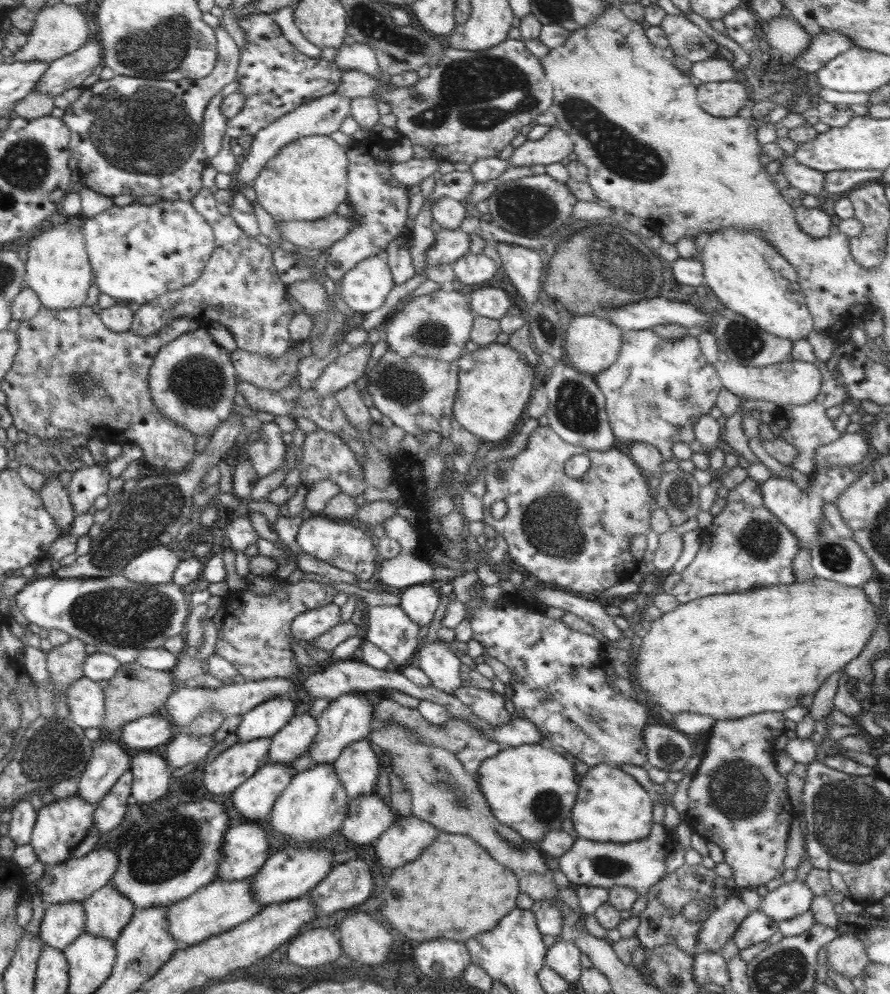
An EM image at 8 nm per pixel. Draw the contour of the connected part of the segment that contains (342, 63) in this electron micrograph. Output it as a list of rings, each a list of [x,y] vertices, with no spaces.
[[[353,43],[352,45],[343,45],[338,49],[333,64],[343,72],[358,70],[358,72],[374,75],[381,72],[378,62],[376,54],[368,46]]]

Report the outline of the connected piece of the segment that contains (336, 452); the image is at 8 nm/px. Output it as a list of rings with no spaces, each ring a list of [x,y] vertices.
[[[319,428],[308,435],[306,434],[301,450],[303,456],[299,470],[302,482],[294,497],[286,503],[286,510],[288,510],[290,517],[300,516],[305,509],[306,494],[312,486],[322,480],[334,482],[338,486],[339,492],[348,494],[355,500],[362,497],[366,488],[363,464],[358,462],[356,454],[352,452],[352,448],[350,448],[346,440],[330,431]]]

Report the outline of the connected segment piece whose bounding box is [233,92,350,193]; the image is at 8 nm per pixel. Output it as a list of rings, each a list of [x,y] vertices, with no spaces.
[[[337,92],[320,96],[316,100],[310,100],[308,104],[302,104],[302,107],[296,108],[293,112],[288,112],[274,123],[268,124],[262,131],[258,131],[253,136],[250,149],[239,159],[239,166],[234,175],[234,190],[240,193],[240,188],[244,186],[254,186],[254,180],[261,174],[266,162],[278,154],[286,144],[294,142],[302,136],[329,136],[332,132],[340,129],[342,122],[350,116],[350,98],[340,96]]]

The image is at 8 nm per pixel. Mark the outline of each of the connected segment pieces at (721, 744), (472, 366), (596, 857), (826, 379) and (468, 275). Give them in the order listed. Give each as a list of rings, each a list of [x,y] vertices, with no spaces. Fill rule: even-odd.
[[[758,712],[744,716],[742,720],[717,720],[708,730],[706,751],[694,772],[688,788],[689,806],[683,818],[692,832],[707,842],[718,844],[724,854],[724,862],[732,868],[733,880],[739,889],[756,889],[770,880],[782,878],[788,831],[797,809],[790,803],[788,782],[778,769],[774,757],[775,741],[788,730],[781,712]]]
[[[496,342],[484,345],[476,351],[466,351],[458,359],[458,367],[459,388],[453,404],[456,420],[462,428],[486,444],[495,444],[510,438],[529,403],[533,391],[534,367],[527,363],[524,354],[508,344]]]
[[[652,823],[646,838],[627,843],[600,844],[579,837],[570,850],[560,856],[559,869],[574,887],[586,885],[609,889],[612,886],[628,886],[638,892],[638,898],[644,898],[649,895],[652,886],[666,875],[666,857],[677,846],[673,831],[663,823]]]
[[[807,339],[794,342],[790,354],[794,360],[814,363],[822,378],[820,392],[813,401],[801,405],[788,404],[779,406],[776,410],[776,426],[780,430],[780,434],[782,434],[782,439],[794,446],[794,448],[797,448],[798,462],[794,466],[801,469],[802,474],[810,477],[813,473],[817,472],[817,463],[815,460],[817,454],[816,448],[838,440],[838,437],[841,435],[841,432],[838,432],[838,429],[834,426],[833,420],[826,415],[826,410],[831,406],[842,405],[845,401],[850,400],[850,396],[840,381],[836,381],[832,377],[832,374],[828,372],[826,362],[816,357],[812,345],[808,343]]]
[[[467,253],[465,256],[458,258],[458,261],[452,266],[458,282],[472,285],[492,280],[500,265],[483,253]]]

